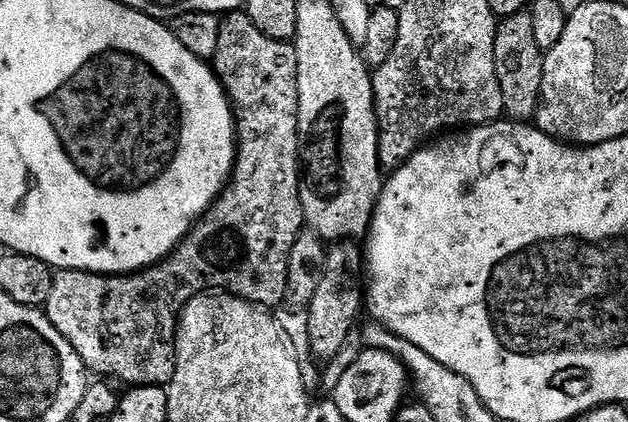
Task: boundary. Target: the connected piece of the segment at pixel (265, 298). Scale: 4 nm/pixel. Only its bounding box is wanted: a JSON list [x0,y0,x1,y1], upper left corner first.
[45,111,305,387]

